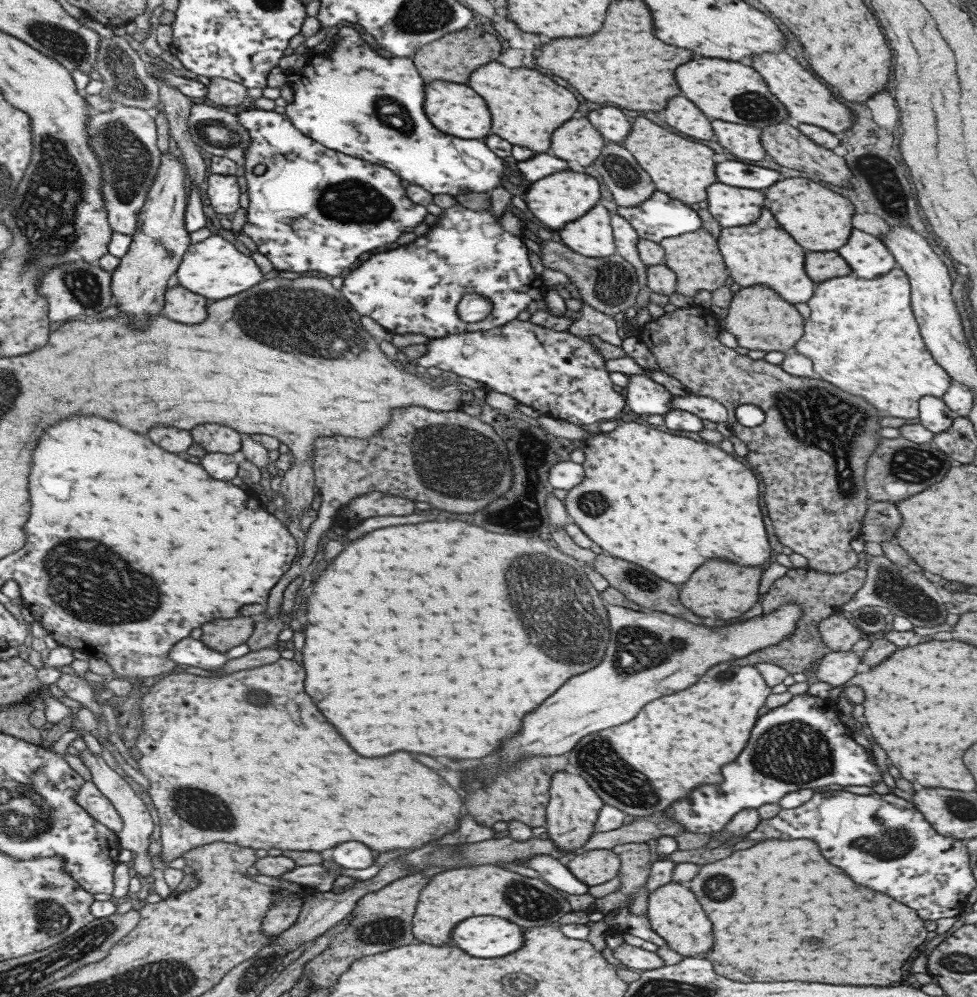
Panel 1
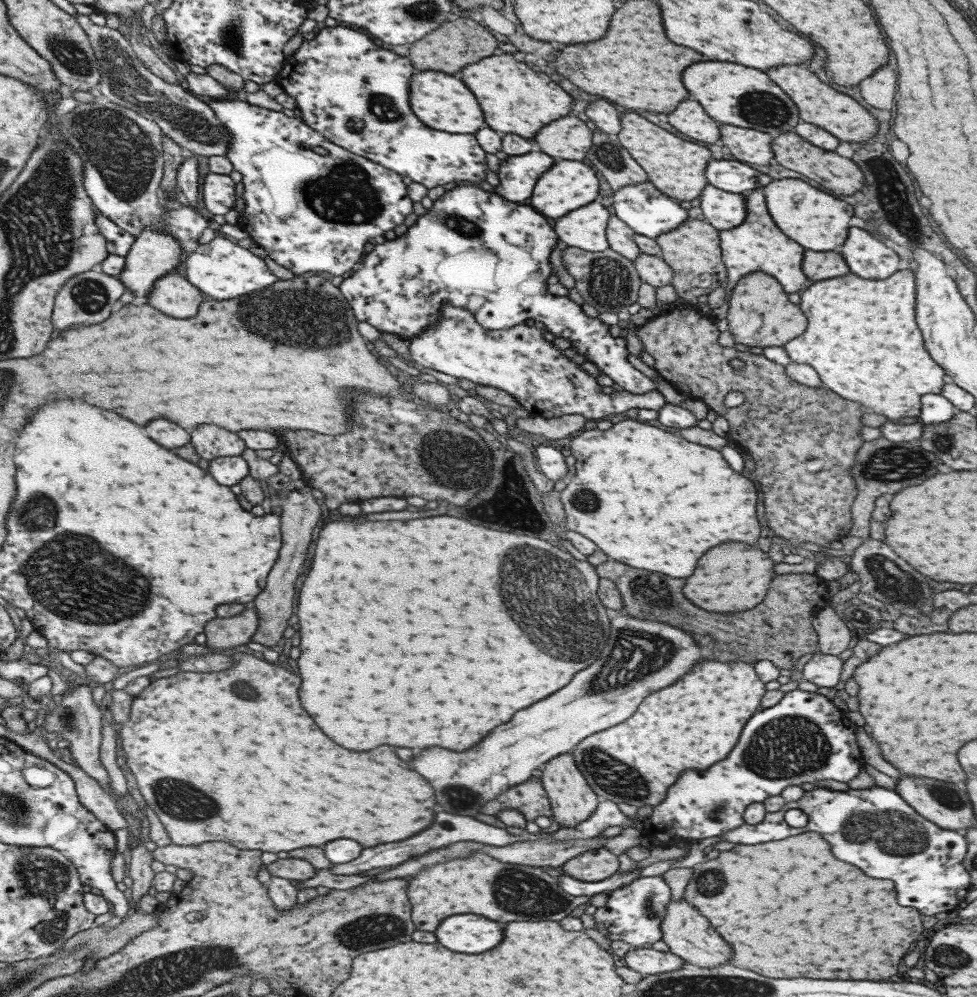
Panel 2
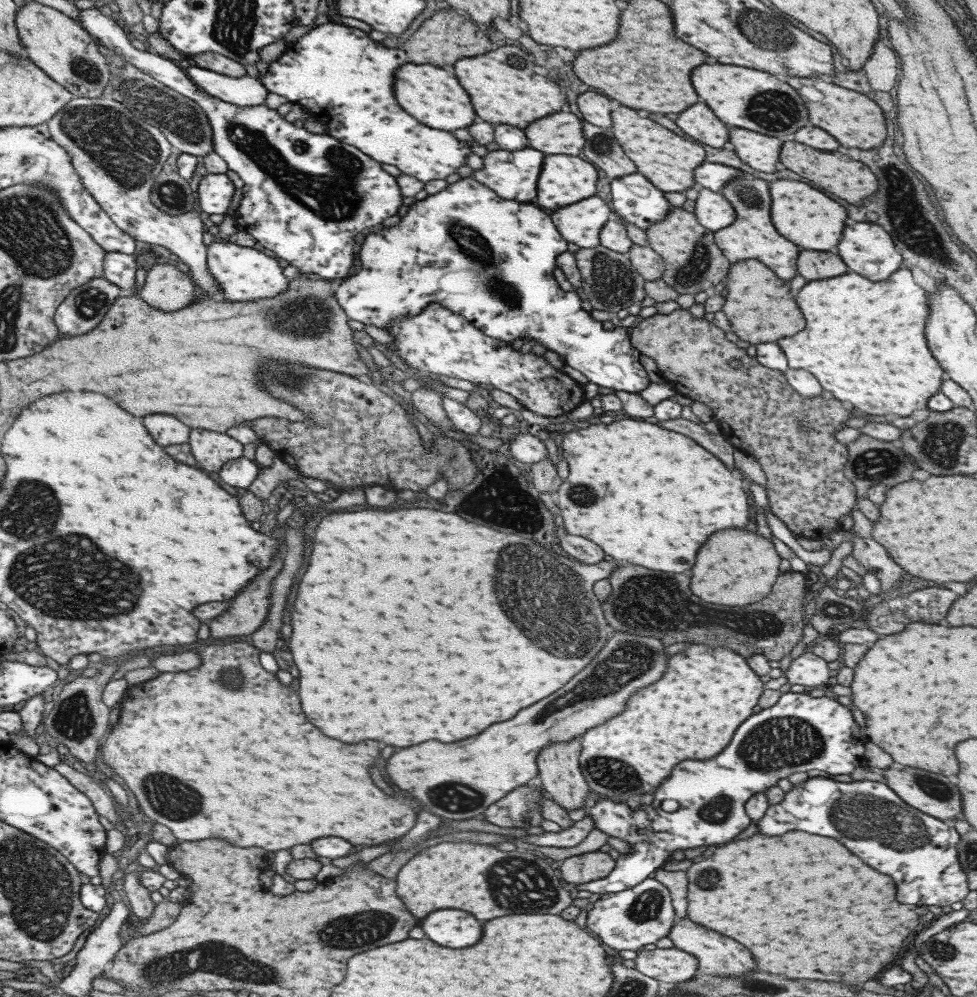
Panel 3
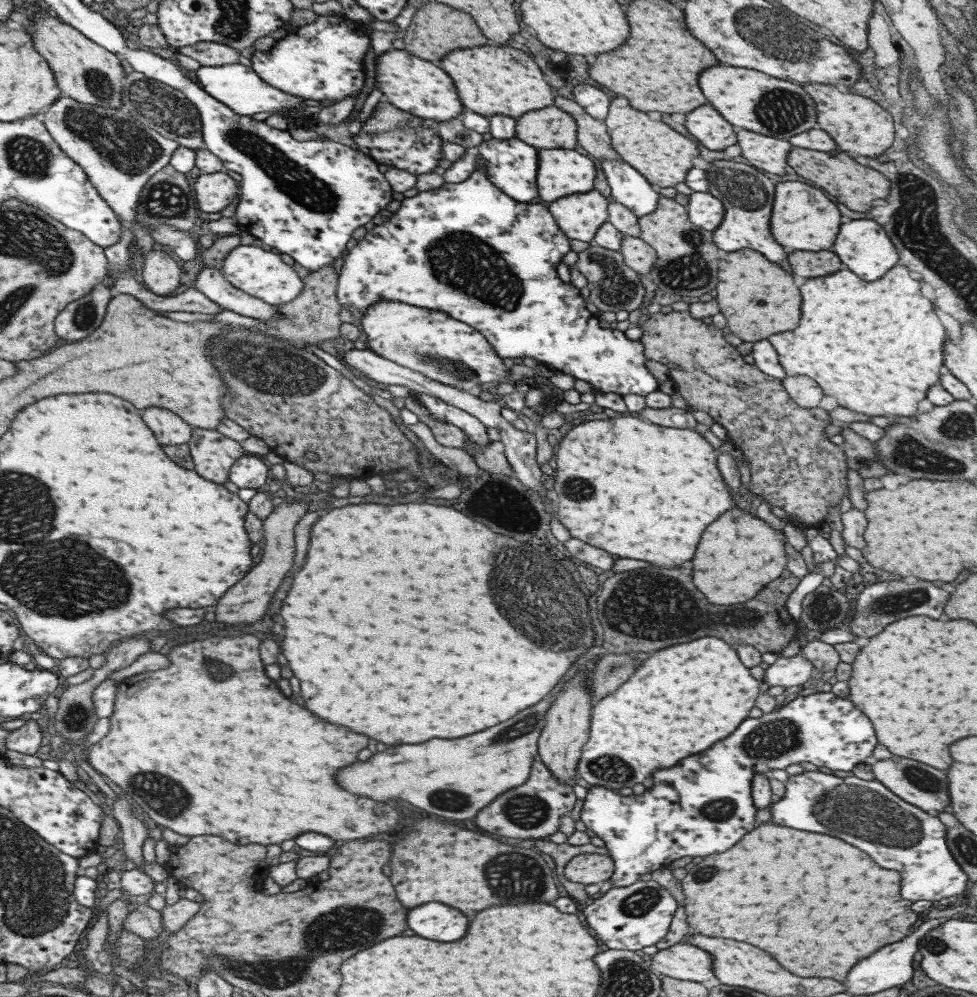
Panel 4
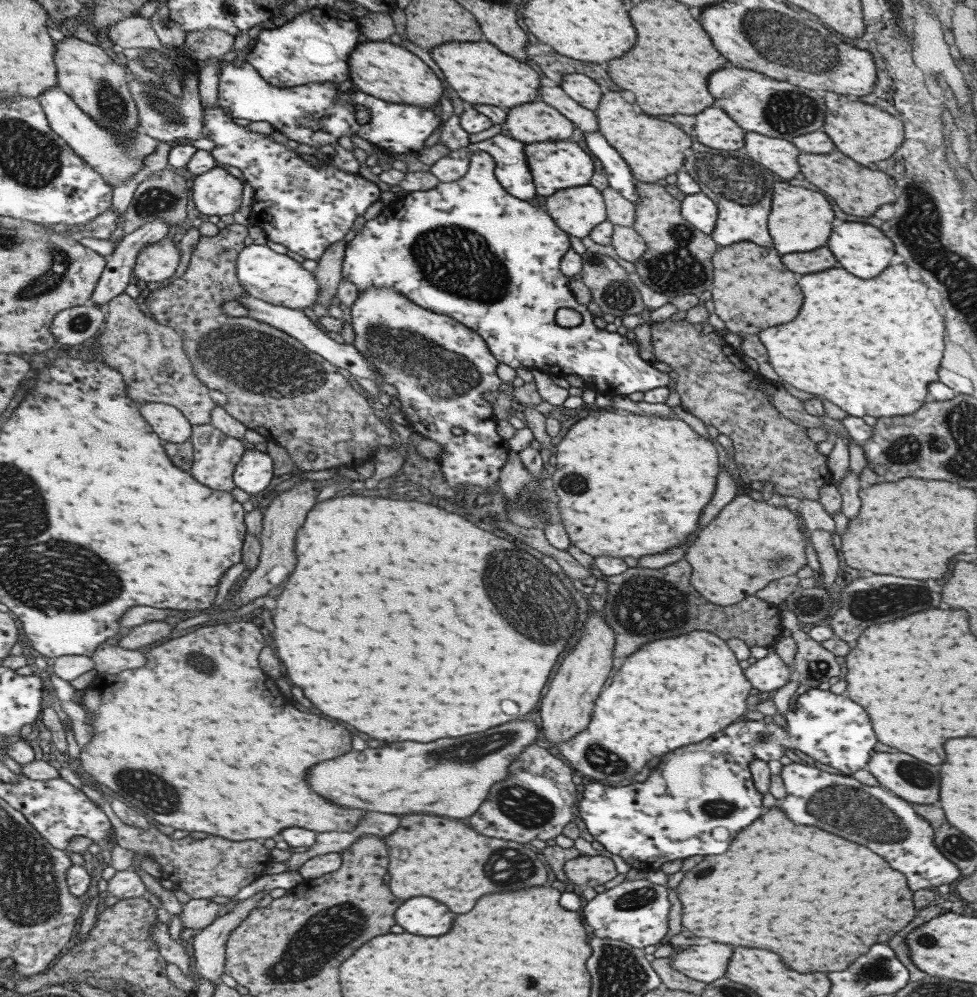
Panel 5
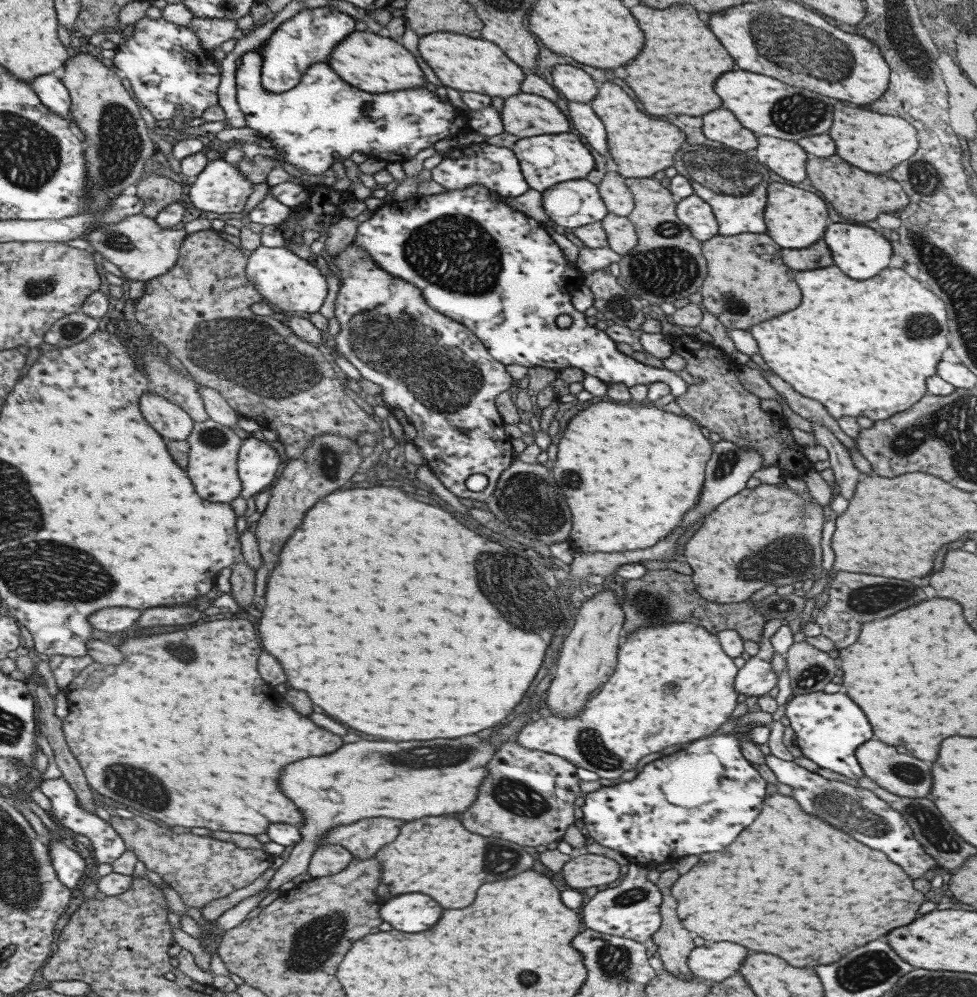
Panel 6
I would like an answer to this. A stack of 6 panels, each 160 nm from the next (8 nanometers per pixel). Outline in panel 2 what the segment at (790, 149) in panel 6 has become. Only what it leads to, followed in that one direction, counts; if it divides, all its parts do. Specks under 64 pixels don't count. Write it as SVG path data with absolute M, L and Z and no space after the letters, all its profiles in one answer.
M719 124L721 140L717 140L723 147L727 147L735 160L748 164L767 166L773 158L770 149L771 135L738 126Z

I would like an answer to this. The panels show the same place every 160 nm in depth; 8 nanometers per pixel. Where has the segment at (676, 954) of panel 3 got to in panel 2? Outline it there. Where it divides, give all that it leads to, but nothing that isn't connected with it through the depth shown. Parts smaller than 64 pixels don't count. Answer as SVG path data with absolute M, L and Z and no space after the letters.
M631 948L622 958L624 966L644 977L659 972L673 972L682 967L684 960L672 952L660 952L651 948Z

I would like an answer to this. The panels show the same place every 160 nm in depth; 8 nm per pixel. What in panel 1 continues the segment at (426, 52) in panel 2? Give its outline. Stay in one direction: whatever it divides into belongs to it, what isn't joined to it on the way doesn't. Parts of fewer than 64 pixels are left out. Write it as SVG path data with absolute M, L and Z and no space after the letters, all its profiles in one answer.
M475 26L474 28L463 27L461 30L448 32L437 40L432 40L420 46L411 56L412 63L423 82L431 80L445 80L445 82L457 82L465 84L469 72L475 70L481 64L487 64L499 56L499 41L495 37Z

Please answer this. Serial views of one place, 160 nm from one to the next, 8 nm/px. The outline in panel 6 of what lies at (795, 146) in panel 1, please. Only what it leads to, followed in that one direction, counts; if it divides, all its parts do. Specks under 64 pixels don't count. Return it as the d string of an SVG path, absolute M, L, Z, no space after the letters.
M837 156L829 158L811 158L805 164L805 172L813 184L813 188L821 194L823 200L831 204L831 208L857 222L869 222L875 220L881 212L893 212L893 210L903 209L907 204L905 192L899 188L897 182L885 178L888 174L877 175L871 172L863 172L860 168L851 166L843 162Z

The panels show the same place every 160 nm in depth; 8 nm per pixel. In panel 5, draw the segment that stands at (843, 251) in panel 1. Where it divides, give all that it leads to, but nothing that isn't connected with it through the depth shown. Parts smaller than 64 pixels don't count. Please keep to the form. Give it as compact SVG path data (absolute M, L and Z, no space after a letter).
M841 222L839 226L835 226L829 234L827 248L833 252L841 268L845 268L847 272L863 280L877 276L883 268L889 266L889 260L893 256L893 244L889 238L885 238L877 228L869 224L857 224L857 222Z

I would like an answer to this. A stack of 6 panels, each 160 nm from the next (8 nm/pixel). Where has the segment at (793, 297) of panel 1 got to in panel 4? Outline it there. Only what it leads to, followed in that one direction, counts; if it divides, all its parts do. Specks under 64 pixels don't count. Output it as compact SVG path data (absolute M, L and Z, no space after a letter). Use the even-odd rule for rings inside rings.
M731 158L723 162L715 160L711 162L711 166L703 169L707 179L706 191L711 196L717 197L724 208L721 222L711 231L713 244L725 253L741 249L757 250L769 262L779 264L785 258L785 252L781 250L779 244L775 244L775 240L769 234L769 210L773 202L773 182L763 174L763 171L751 165L741 164L741 162L731 162ZM735 190L739 190L737 202L731 200L733 194L737 194ZM741 190L743 190L743 196L741 196Z

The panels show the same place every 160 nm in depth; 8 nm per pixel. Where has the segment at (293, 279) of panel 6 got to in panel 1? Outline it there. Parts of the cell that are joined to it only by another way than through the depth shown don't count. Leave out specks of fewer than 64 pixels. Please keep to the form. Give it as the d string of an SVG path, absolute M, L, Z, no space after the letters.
M210 235L203 241L187 247L172 282L189 292L216 301L251 288L262 281L263 275L250 256L237 251L231 243L219 235Z

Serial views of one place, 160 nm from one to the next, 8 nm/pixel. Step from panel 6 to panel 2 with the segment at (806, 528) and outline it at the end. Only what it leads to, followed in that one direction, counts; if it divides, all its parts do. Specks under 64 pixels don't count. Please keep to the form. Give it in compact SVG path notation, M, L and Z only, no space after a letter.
M719 544L697 560L695 572L685 580L683 596L709 612L743 612L763 600L775 575L773 566L775 563L759 548L749 548L747 544Z

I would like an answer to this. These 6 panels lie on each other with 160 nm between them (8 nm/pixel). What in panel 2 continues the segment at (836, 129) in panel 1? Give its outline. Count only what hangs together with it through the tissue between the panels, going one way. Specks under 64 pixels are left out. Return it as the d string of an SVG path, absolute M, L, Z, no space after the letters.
M781 66L767 70L767 76L795 103L801 121L823 128L840 142L859 143L875 136L877 120L853 98L829 88L827 84L817 80L817 76L813 76L809 70L799 66Z

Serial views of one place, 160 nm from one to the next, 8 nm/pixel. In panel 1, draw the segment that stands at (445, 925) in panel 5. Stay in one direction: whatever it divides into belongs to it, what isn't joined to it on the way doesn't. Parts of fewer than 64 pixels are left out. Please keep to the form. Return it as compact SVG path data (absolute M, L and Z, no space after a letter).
M471 916L453 928L451 942L475 958L497 958L523 944L521 927L497 916Z

